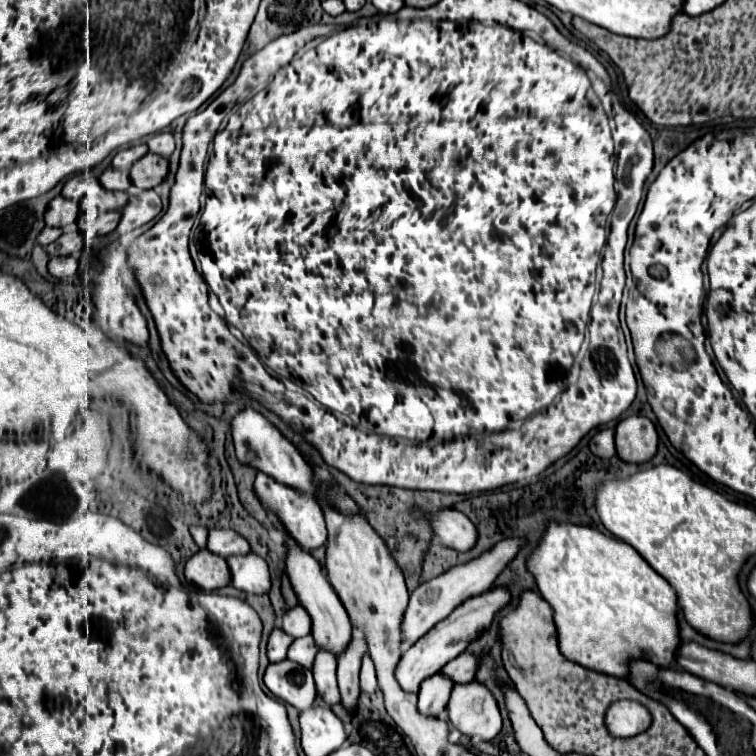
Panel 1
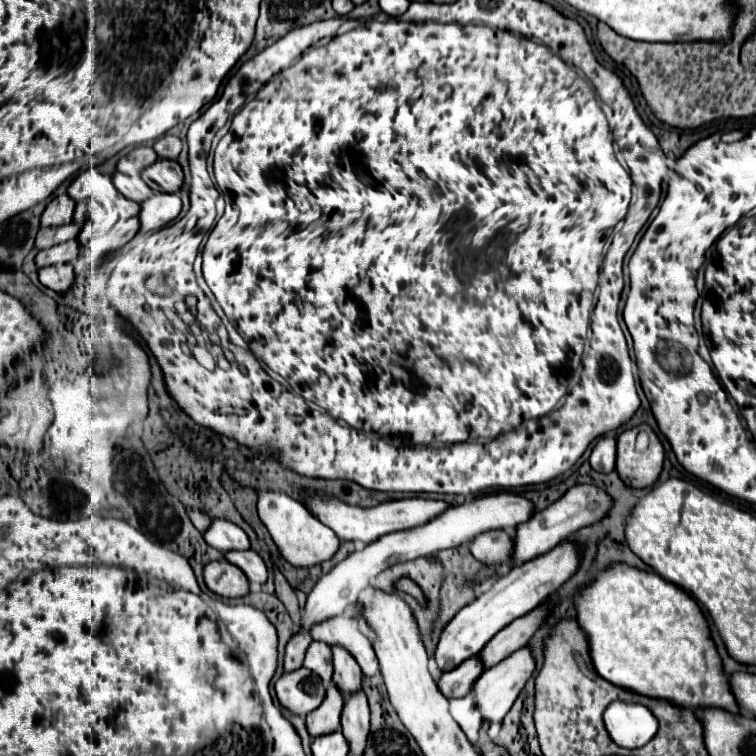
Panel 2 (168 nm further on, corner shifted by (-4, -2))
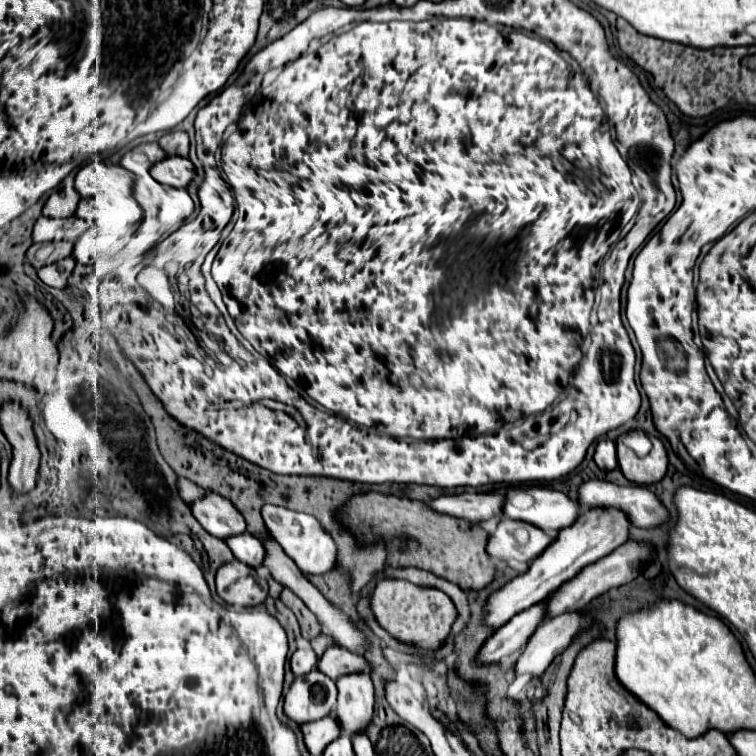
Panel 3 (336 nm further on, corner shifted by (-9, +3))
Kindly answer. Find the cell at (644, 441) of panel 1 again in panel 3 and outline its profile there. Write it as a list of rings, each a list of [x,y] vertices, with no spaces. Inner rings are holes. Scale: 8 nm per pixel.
[[[653,436],[653,448],[647,456],[639,458],[631,448],[627,448],[621,440],[617,440],[617,458],[619,458],[619,468],[623,476],[635,484],[655,484],[659,482],[665,472],[667,472],[667,452],[663,442]]]

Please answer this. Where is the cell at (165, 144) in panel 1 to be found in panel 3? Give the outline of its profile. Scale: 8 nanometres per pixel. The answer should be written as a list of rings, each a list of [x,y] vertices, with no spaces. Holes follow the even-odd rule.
[[[173,130],[159,138],[159,146],[165,150],[167,156],[187,156],[189,154],[189,136],[183,130]]]

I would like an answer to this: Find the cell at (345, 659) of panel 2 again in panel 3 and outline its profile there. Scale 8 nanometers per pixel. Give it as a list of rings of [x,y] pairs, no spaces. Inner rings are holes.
[[[369,672],[345,674],[337,680],[337,720],[341,728],[355,734],[367,728],[373,716],[373,682]]]

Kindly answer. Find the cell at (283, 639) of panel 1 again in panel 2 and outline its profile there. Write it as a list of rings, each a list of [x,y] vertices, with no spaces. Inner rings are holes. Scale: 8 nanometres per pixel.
[[[298,631],[286,645],[286,655],[284,655],[284,669],[290,673],[290,671],[296,671],[302,667],[304,663],[304,655],[306,655],[306,649],[308,645],[312,643],[312,637],[308,631]]]

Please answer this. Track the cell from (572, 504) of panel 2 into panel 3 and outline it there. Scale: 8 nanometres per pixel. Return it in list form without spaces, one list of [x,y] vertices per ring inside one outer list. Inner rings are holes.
[[[589,480],[581,484],[577,504],[581,508],[621,510],[633,526],[651,528],[667,520],[667,510],[657,496],[643,486],[617,486],[607,480]]]

